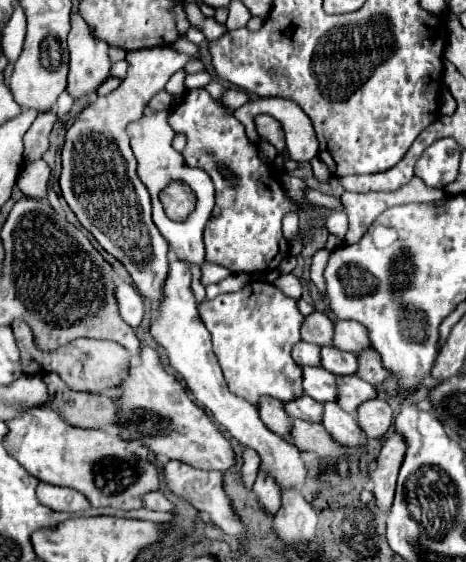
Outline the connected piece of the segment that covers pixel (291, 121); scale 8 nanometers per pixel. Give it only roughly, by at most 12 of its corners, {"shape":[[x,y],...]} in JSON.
{"shape":[[265,96],[235,117],[257,142],[254,118],[281,122],[289,158],[311,162],[319,152],[309,116],[291,100]]}

